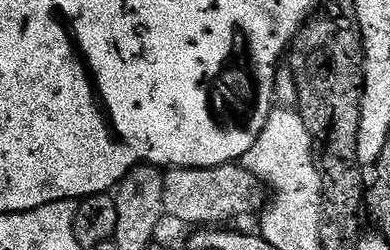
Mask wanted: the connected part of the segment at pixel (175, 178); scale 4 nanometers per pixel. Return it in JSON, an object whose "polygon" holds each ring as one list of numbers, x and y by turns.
{"polygon":[[231,161,223,162,220,167,171,167,163,180,166,218,192,223,195,229,227,225,230,219,239,219,250,211,262,212,265,207,265,188,259,178]]}

